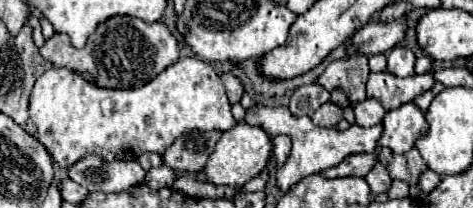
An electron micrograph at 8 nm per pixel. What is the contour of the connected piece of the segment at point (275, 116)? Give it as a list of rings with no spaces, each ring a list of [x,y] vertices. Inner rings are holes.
[[[251,106],[251,108],[247,108],[245,122],[251,124],[251,126],[263,126],[263,130],[273,132],[275,136],[277,134],[291,136],[291,142],[293,142],[291,154],[289,154],[285,166],[277,170],[277,178],[275,178],[277,188],[283,190],[283,192],[291,190],[301,178],[317,174],[317,172],[321,172],[325,168],[331,168],[335,164],[339,164],[349,154],[375,152],[377,150],[377,142],[379,142],[379,138],[383,134],[383,124],[377,124],[377,126],[371,126],[371,128],[363,128],[363,126],[353,124],[345,132],[339,132],[335,128],[329,128],[329,130],[327,128],[319,128],[319,126],[315,126],[311,122],[309,116],[293,116],[287,106],[277,106],[277,108]]]

